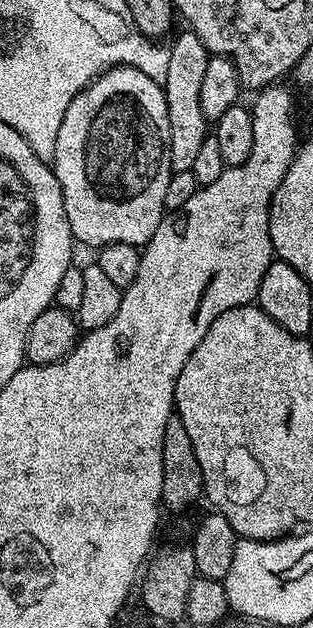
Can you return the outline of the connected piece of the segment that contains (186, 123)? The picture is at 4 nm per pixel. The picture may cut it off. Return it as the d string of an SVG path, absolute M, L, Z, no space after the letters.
M179 32L172 37L173 44L168 45L167 78L163 81L163 87L169 123L169 167L173 172L188 172L192 169L206 136L211 132L210 121L206 120L199 103L199 89L207 74L207 62L211 53L205 49L203 42L199 42L194 32Z

